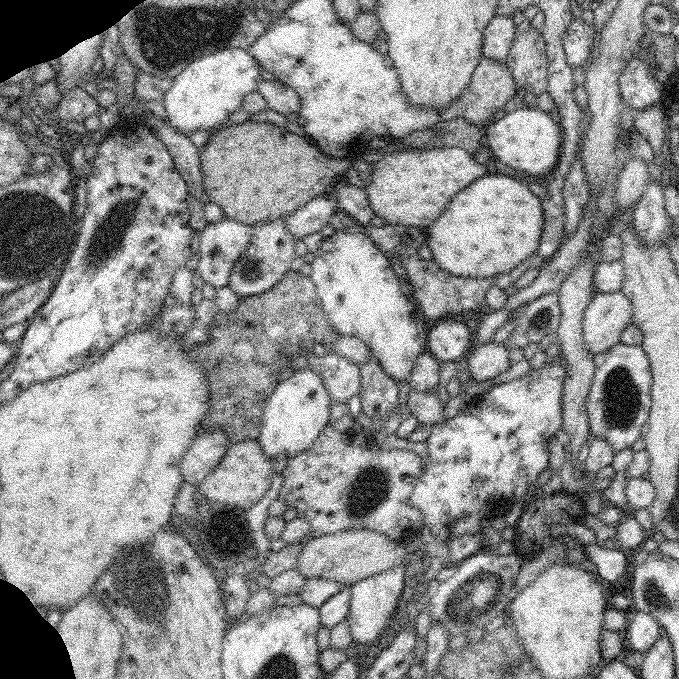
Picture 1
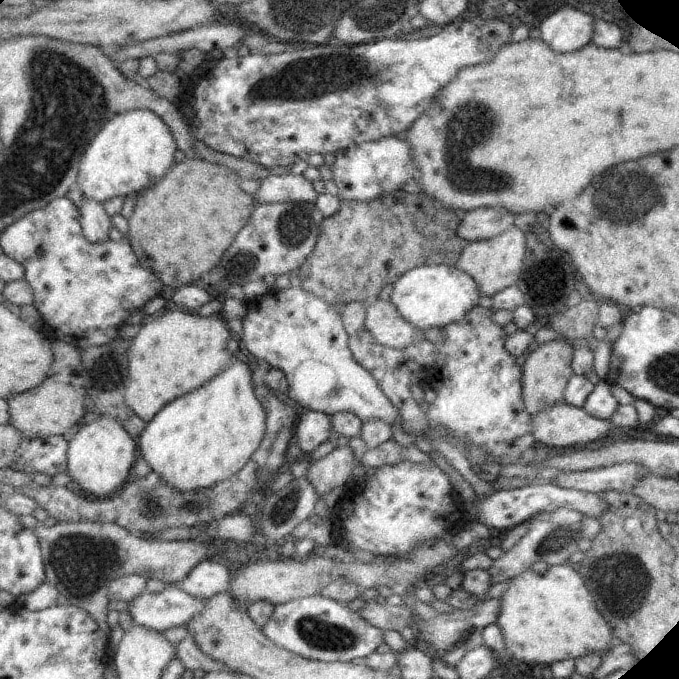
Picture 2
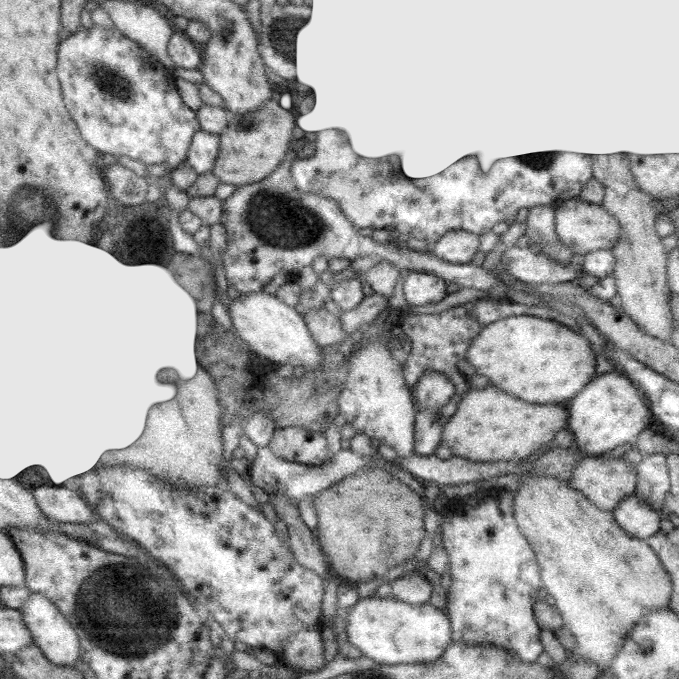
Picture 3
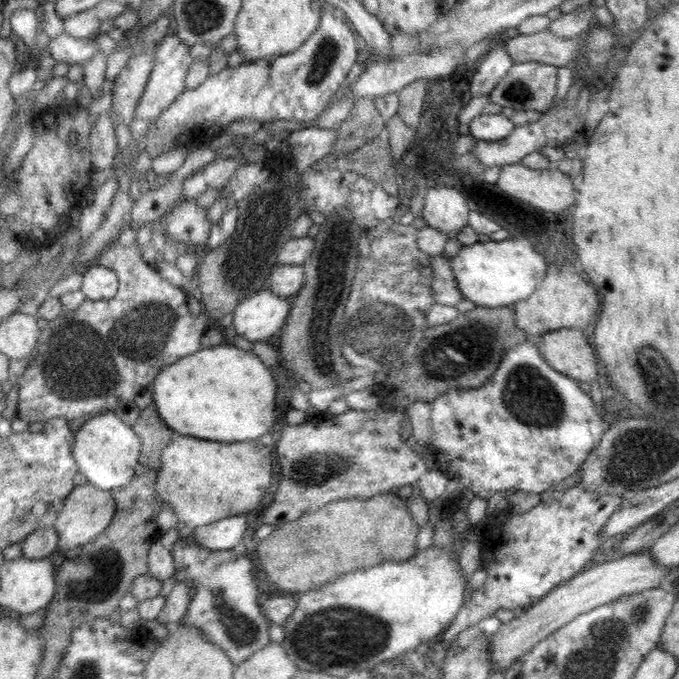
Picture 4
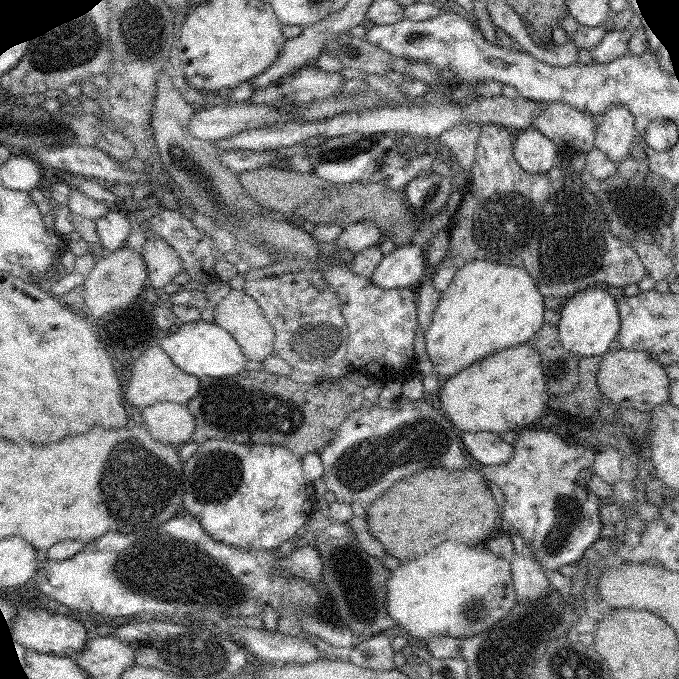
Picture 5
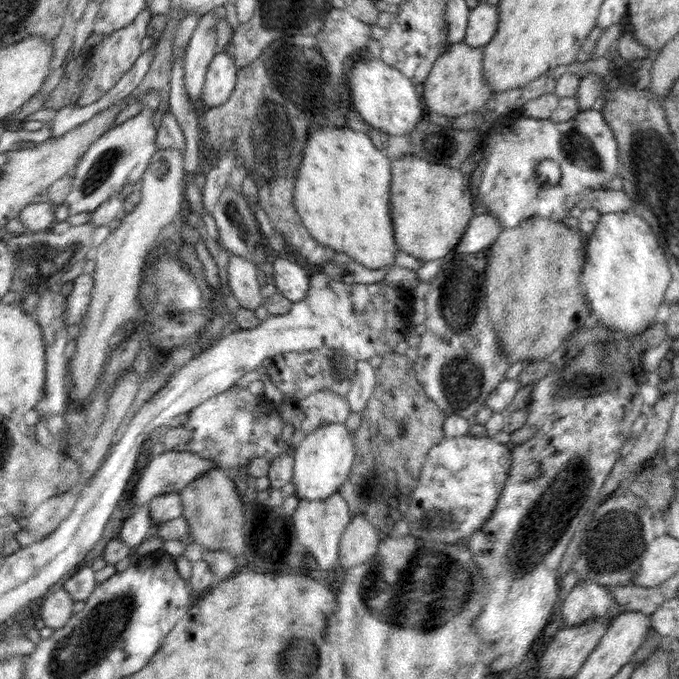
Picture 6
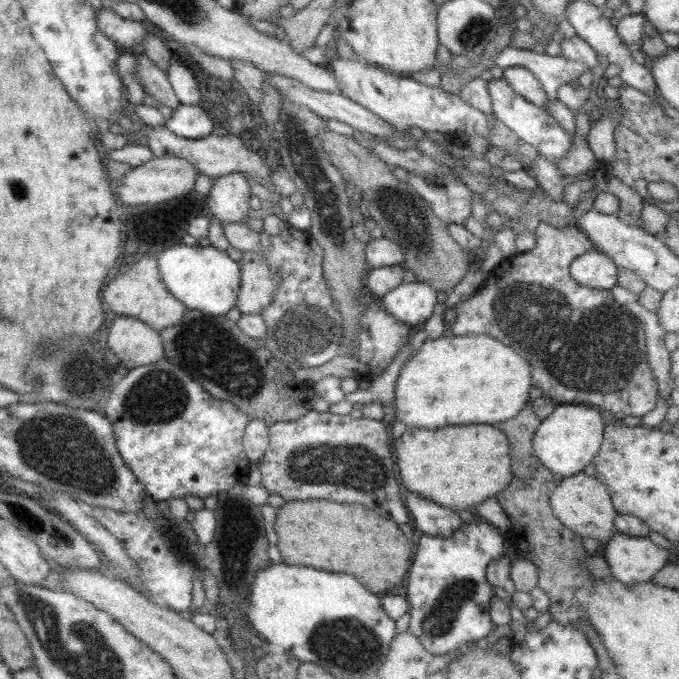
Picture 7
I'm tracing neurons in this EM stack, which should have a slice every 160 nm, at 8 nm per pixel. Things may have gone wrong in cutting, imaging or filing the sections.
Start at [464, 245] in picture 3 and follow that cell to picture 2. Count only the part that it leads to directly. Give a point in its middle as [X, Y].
[328, 473]

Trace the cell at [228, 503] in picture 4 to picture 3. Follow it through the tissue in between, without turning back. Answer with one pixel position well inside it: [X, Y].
[488, 427]

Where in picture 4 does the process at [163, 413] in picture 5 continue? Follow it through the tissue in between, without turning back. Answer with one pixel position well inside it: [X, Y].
[570, 353]

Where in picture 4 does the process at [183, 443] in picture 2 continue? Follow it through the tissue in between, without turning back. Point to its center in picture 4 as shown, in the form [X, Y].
[218, 393]

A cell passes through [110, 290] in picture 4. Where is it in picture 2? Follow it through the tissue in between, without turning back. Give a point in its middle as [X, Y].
[207, 579]

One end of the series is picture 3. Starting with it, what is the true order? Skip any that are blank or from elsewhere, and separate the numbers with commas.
3, 1, 2, 6, 5, 7, 4

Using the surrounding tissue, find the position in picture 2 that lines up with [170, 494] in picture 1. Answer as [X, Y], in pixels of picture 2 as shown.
[528, 214]

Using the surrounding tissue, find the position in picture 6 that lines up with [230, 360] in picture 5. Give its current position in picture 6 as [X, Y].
[331, 458]

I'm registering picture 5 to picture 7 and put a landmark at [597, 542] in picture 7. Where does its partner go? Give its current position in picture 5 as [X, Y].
[654, 404]

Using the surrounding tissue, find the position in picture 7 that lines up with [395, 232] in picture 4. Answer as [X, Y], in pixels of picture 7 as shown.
[283, 237]

